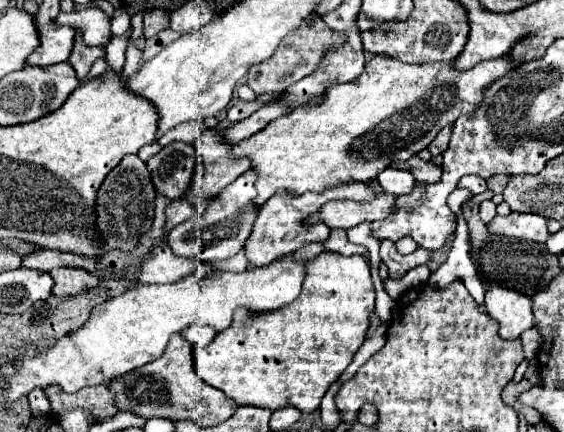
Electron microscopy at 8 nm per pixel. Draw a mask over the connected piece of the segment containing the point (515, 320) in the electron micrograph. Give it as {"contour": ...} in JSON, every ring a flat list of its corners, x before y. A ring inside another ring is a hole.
{"contour":[[491,287,485,293,485,309,493,319,497,319,499,335,503,339,517,339,523,331,533,327,531,299,517,291]]}

